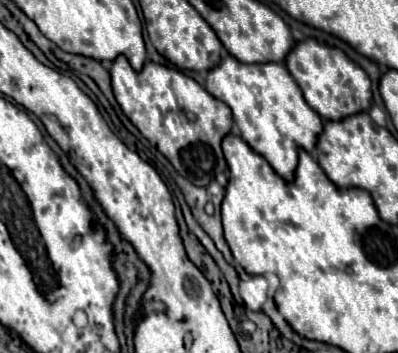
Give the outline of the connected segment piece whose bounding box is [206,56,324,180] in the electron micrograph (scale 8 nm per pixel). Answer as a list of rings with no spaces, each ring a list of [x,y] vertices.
[[[226,56],[220,66],[208,72],[206,90],[230,106],[234,122],[240,130],[240,138],[260,156],[272,164],[278,176],[294,180],[298,164],[298,152],[312,152],[316,136],[320,136],[322,118],[306,104],[298,84],[290,76],[284,64],[242,64],[232,56]]]

